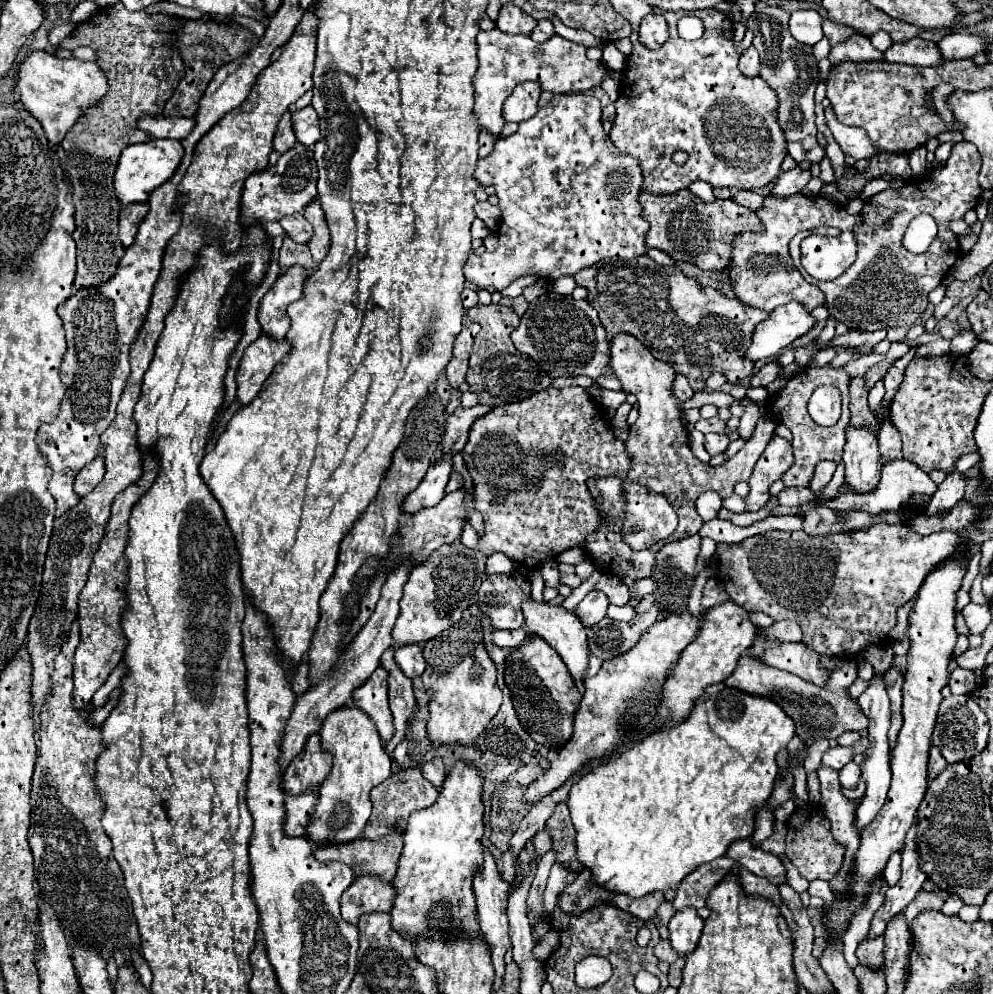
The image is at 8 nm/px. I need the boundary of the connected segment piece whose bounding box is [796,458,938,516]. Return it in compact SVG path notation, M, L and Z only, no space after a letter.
M890 460L884 464L884 470L882 470L882 480L878 484L878 488L874 492L868 492L868 494L854 494L854 492L842 492L840 496L836 498L820 498L820 500L810 500L810 502L804 502L796 516L804 516L808 510L816 508L816 506L828 506L832 510L864 510L864 512L870 512L870 514L884 514L884 512L898 512L902 508L908 506L910 498L918 492L928 492L928 496L932 496L936 492L936 484L930 480L930 476L916 468L916 464L912 464L910 460Z

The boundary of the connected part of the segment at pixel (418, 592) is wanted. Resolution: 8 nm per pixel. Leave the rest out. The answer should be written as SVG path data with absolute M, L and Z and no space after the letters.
M456 540L456 544L442 544L424 564L414 566L410 572L410 578L404 586L404 596L400 600L400 614L392 630L394 644L424 644L448 630L470 606L470 600L478 592L484 574L486 556L480 550L464 548L460 540Z

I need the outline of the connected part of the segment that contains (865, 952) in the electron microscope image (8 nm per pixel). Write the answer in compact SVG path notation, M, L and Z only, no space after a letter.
M876 936L876 938L864 938L860 944L858 944L858 950L856 950L856 956L858 956L858 962L860 964L866 964L866 966L880 966L882 960L884 960L884 938L882 936Z

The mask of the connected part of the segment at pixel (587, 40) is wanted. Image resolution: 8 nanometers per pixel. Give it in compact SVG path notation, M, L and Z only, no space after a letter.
M557 16L552 20L552 23L554 26L554 32L556 34L572 42L582 44L586 48L599 47L603 49L607 44L606 42L602 42L602 40L598 40L596 37L585 30L576 30L564 26Z

